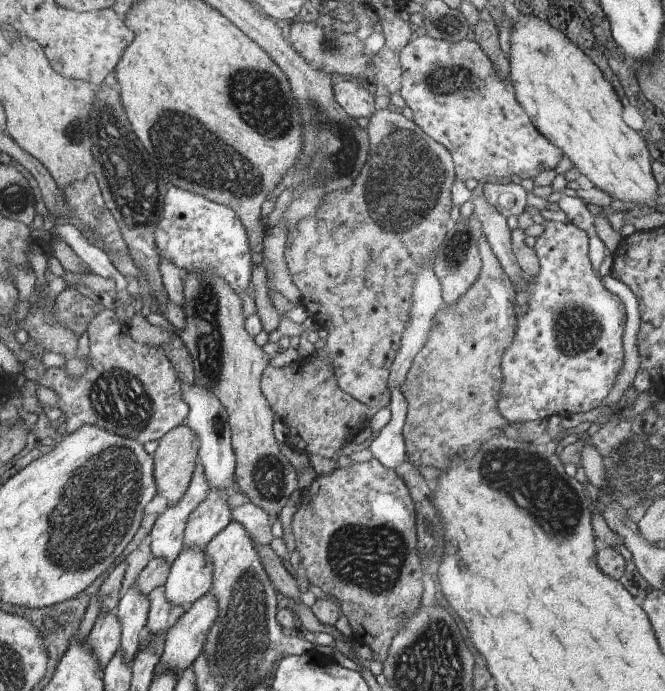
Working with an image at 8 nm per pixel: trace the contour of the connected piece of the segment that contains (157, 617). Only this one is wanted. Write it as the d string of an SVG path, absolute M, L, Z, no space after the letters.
M163 585L154 588L149 596L152 600L151 618L148 619L149 632L165 632L172 628L186 611L186 606L170 604L166 600L165 588Z

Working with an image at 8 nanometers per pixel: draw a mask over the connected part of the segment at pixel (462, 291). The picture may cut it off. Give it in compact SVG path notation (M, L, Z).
M476 214L469 217L460 216L460 219L449 227L448 232L448 240L444 240L438 248L433 271L443 289L444 305L452 306L470 290L482 271L483 259L479 251L479 239L483 238L483 222L476 218Z

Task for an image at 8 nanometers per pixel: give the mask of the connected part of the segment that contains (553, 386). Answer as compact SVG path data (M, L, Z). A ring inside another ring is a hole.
M546 220L544 222L544 232L536 237L533 248L538 256L540 270L538 270L538 276L534 277L534 284L529 283L528 310L526 310L524 316L520 316L519 330L516 331L516 342L507 348L503 360L504 396L500 400L500 412L507 418L509 424L515 426L528 420L549 419L552 414L558 414L565 418L572 416L572 414L580 414L580 412L588 412L588 410L596 408L608 396L608 392L610 392L610 388L616 380L616 374L622 368L622 358L624 358L624 352L622 352L622 332L624 332L624 322L626 322L624 304L616 294L612 294L610 290L604 288L600 276L594 272L594 268L590 264L590 258L588 258L588 234L572 222L566 224L560 221Z

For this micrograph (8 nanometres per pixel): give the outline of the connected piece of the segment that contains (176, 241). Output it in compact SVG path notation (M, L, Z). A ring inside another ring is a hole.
M177 186L169 187L163 205L154 232L160 257L170 258L183 274L212 272L214 276L222 276L236 292L244 292L250 284L252 254L248 248L248 232L235 209Z

